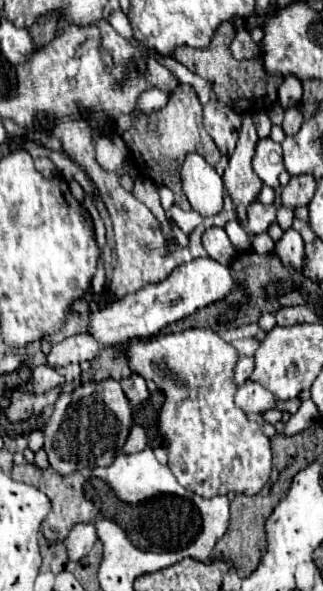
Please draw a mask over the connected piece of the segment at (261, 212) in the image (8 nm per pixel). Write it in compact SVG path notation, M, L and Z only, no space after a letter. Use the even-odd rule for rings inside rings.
M256 201L248 207L248 225L244 229L250 235L258 235L258 233L264 233L274 221L276 221L276 207L262 205Z

